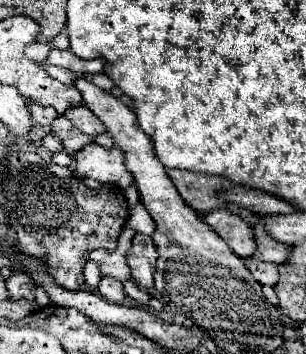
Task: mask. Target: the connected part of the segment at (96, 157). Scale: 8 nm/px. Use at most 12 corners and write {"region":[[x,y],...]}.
{"region":[[89,143],[73,153],[75,179],[133,185],[121,149]]}

